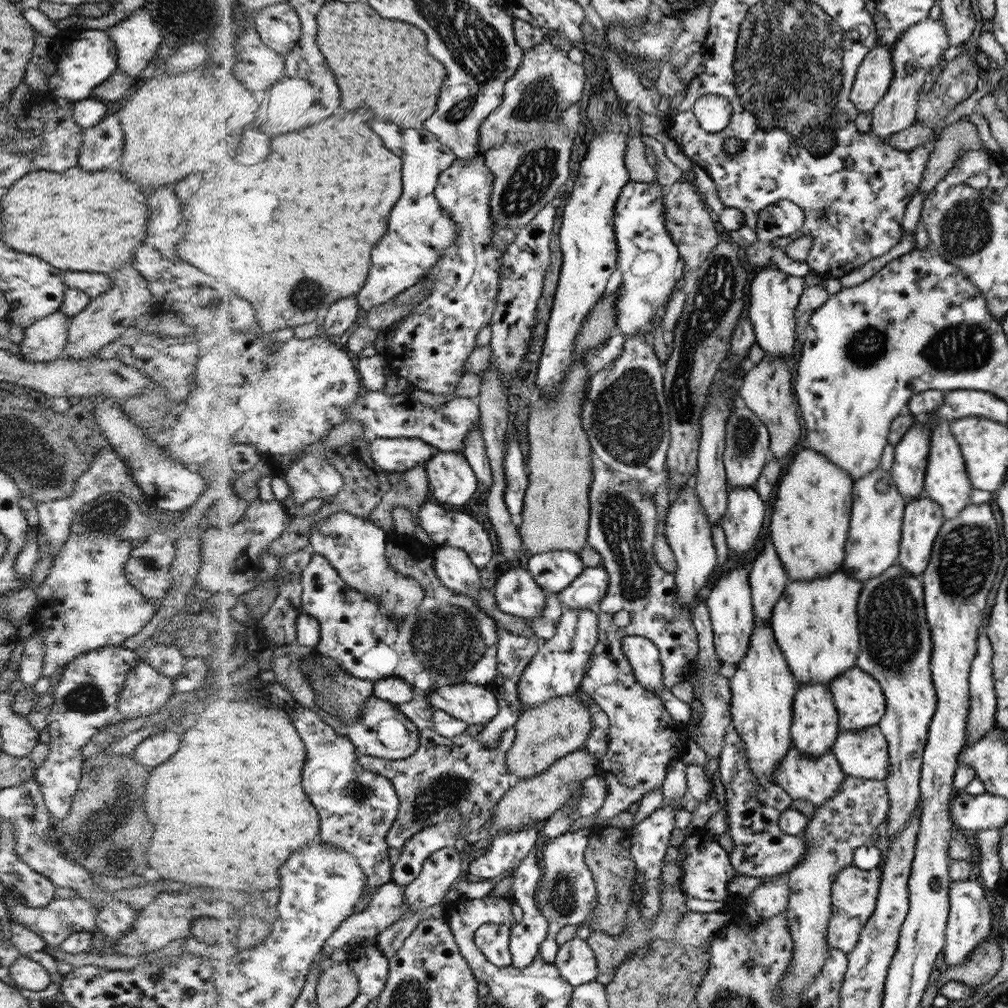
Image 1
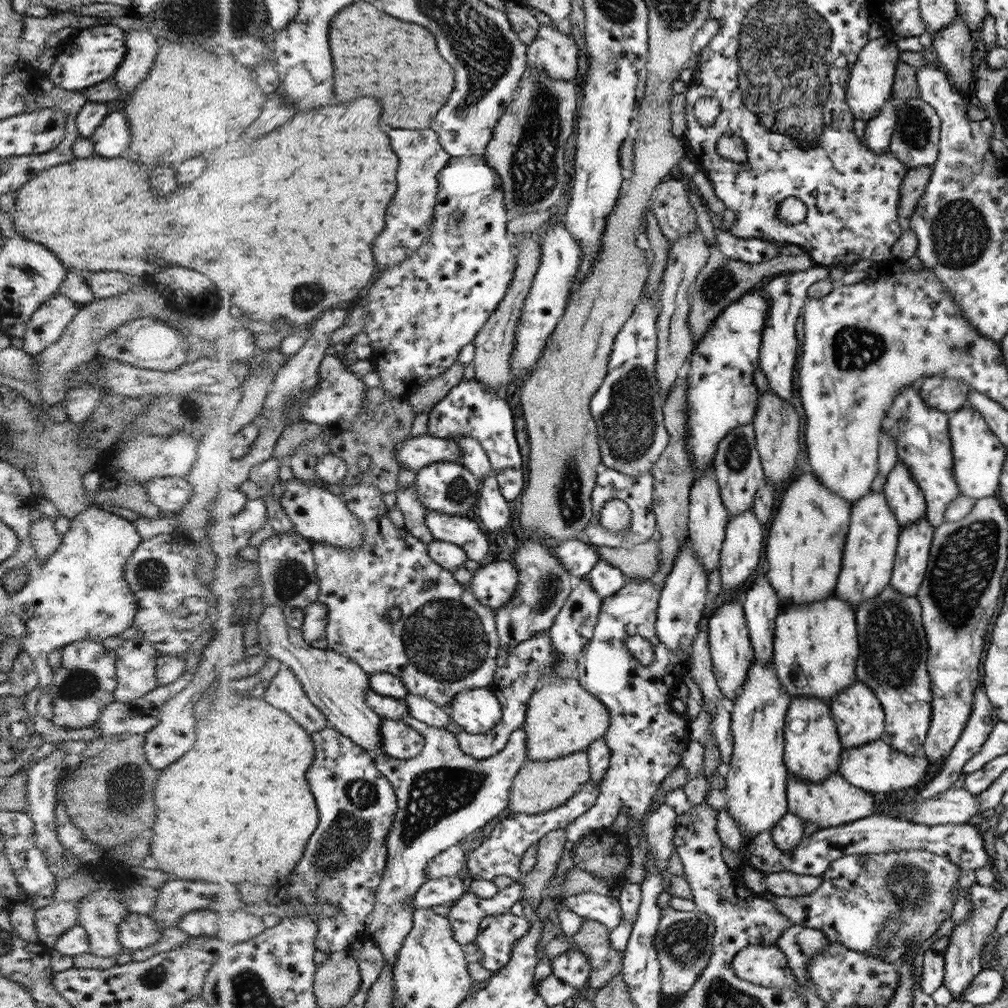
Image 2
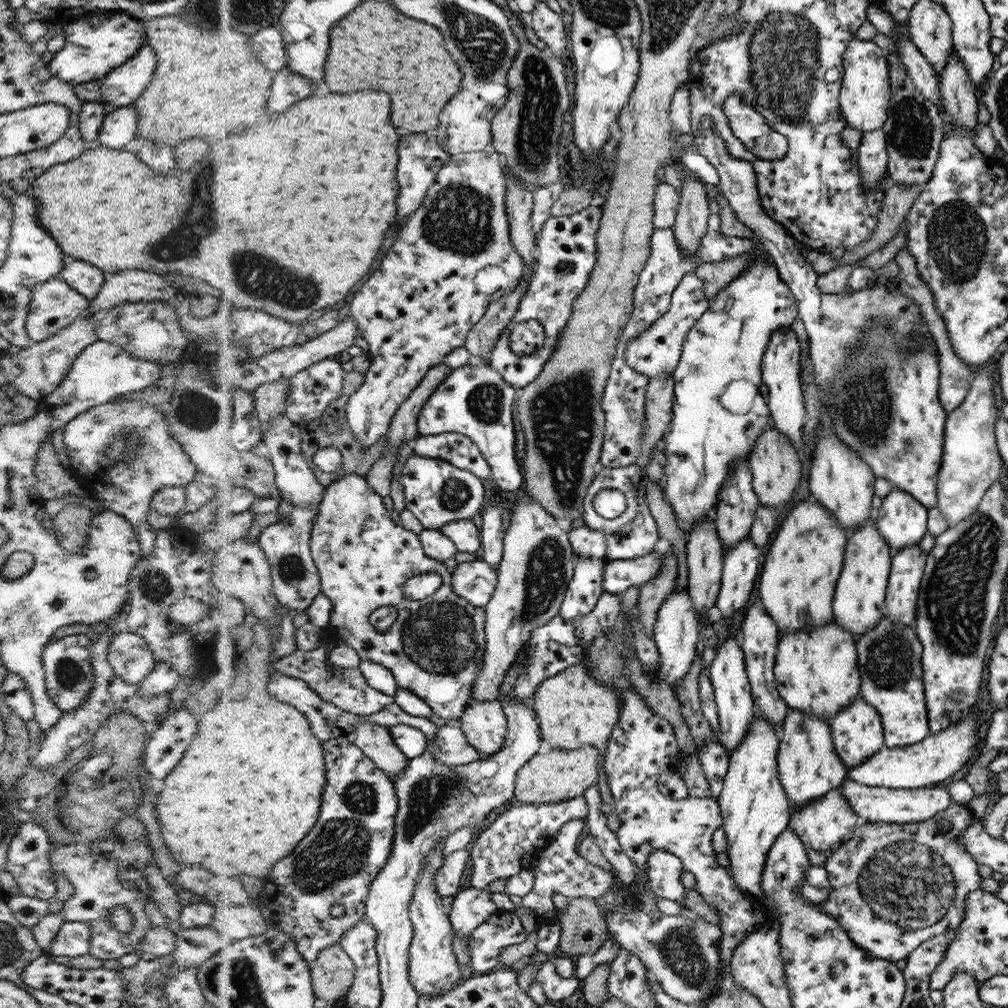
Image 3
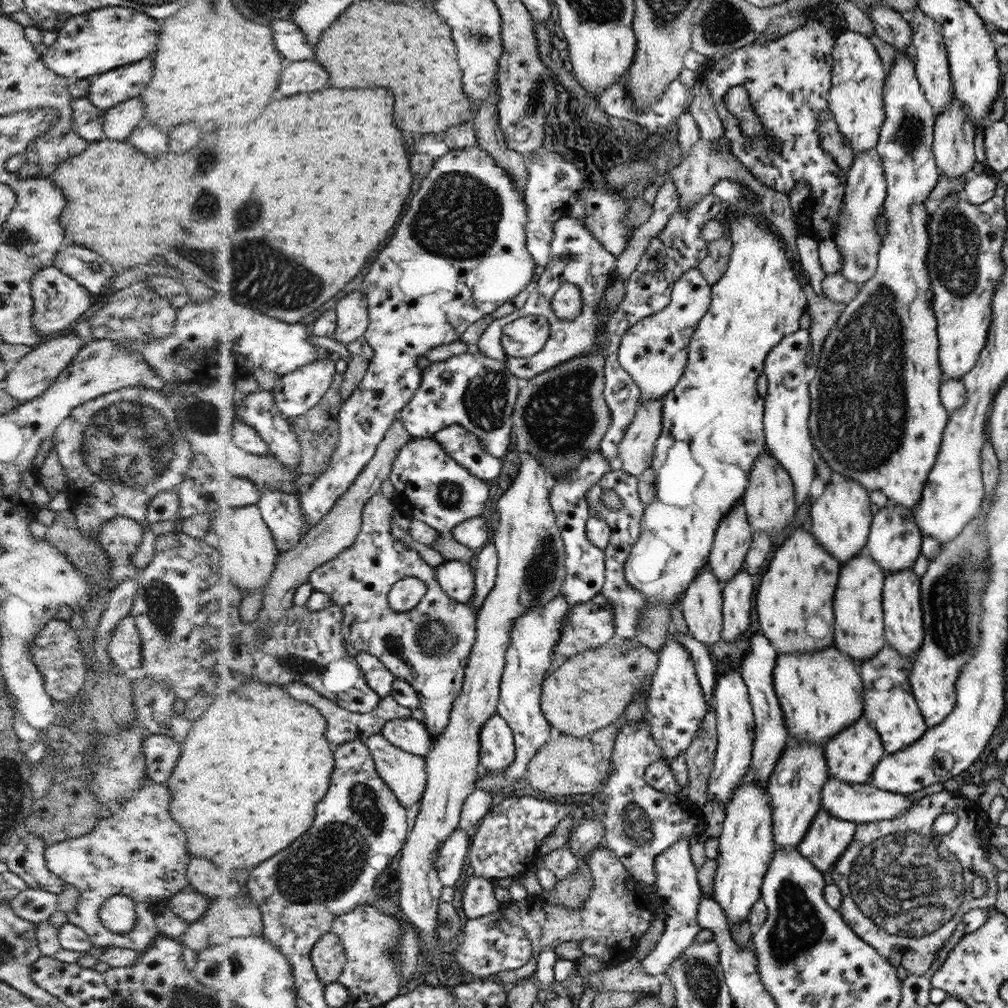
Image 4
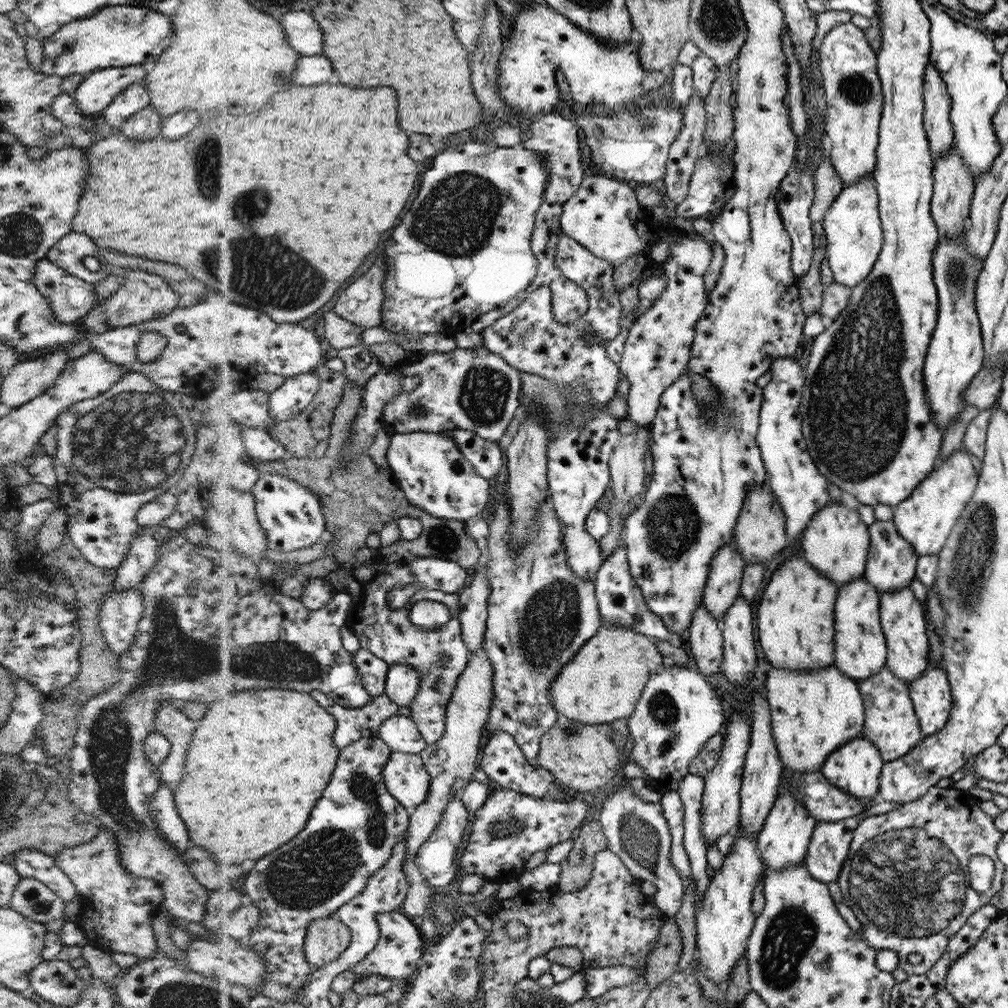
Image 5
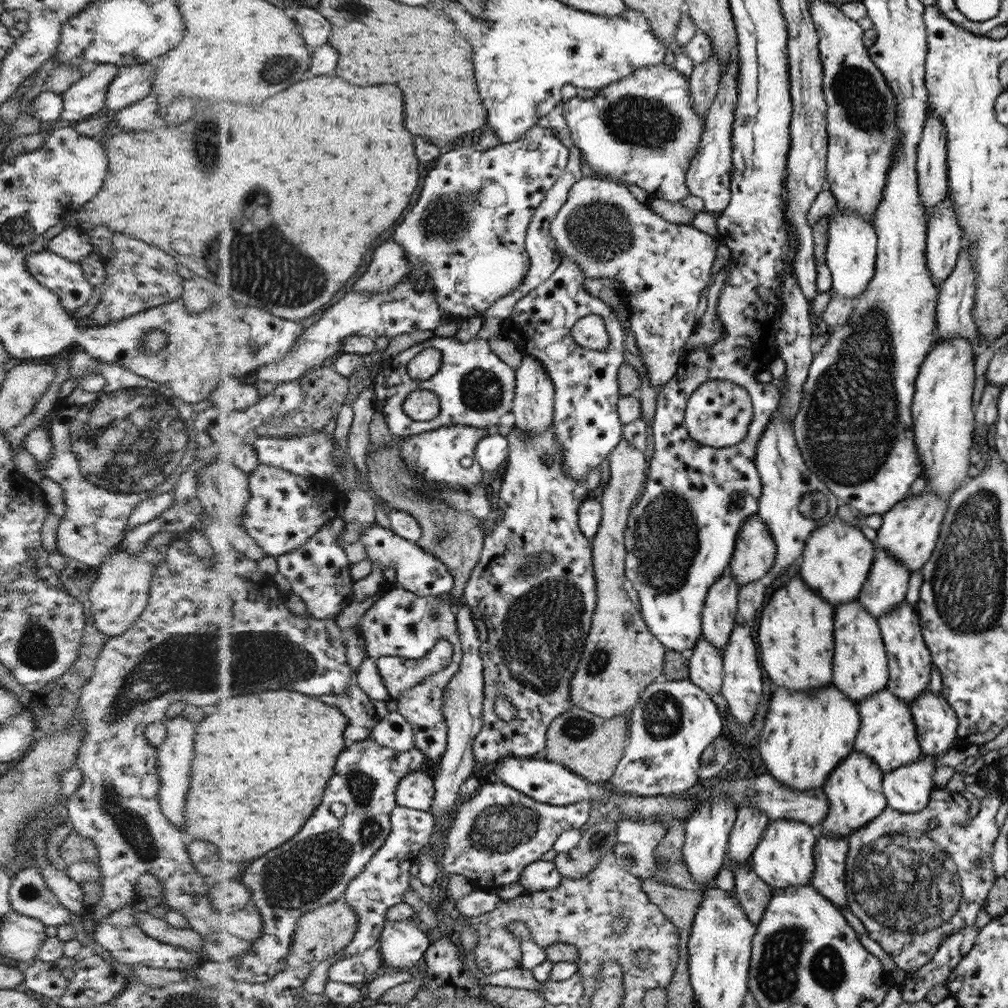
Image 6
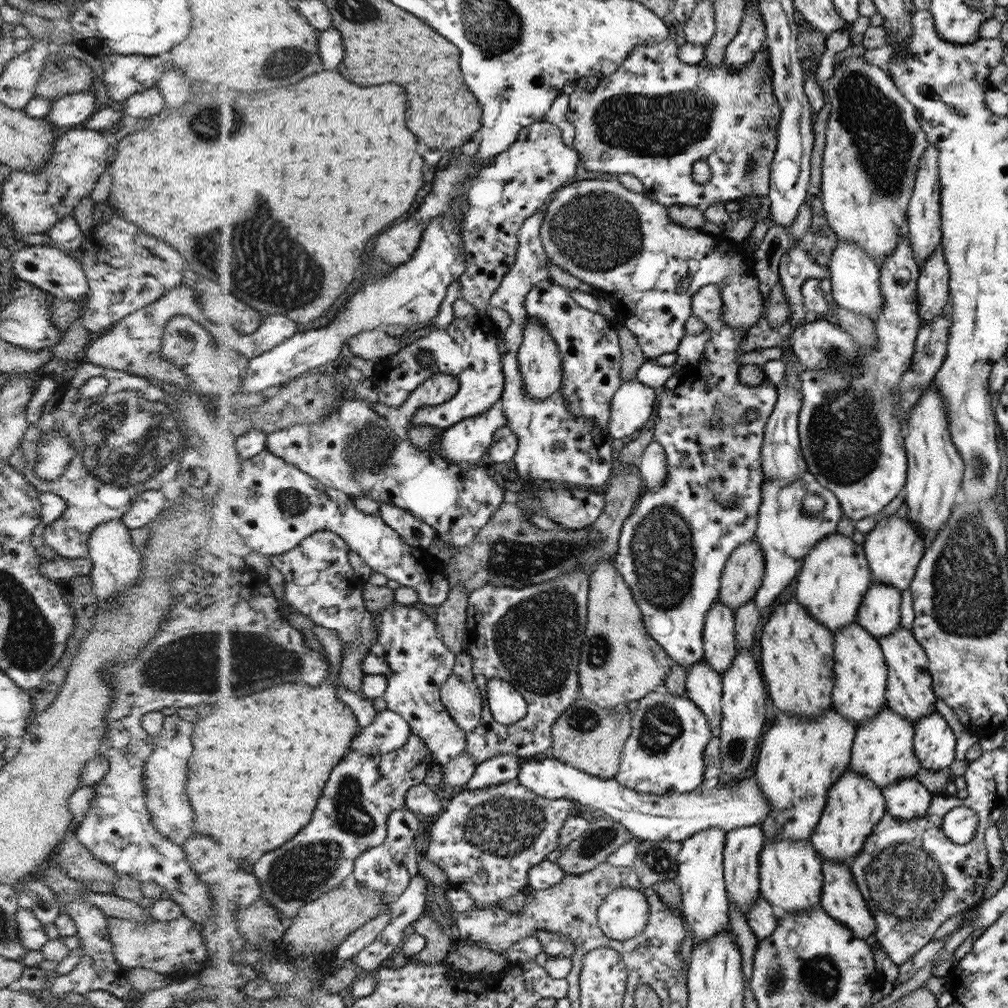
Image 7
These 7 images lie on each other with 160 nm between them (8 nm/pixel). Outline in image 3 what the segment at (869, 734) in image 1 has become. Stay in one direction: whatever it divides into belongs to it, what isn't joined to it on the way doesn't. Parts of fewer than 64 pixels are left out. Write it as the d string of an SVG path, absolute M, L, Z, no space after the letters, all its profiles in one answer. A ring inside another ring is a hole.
M974 712L959 720L954 727L929 735L927 739L910 747L888 748L886 745L869 759L847 771L847 778L860 784L893 789L915 789L939 786L958 773L974 752L978 742L978 721Z

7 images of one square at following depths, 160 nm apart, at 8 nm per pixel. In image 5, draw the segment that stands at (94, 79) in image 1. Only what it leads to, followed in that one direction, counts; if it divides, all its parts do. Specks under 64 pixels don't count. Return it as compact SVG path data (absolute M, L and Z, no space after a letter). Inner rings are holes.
M108 4L99 8L91 15L64 24L52 36L44 37L44 56L39 70L47 75L58 75L66 78L72 74L88 75L102 68L143 65L148 61L158 60L164 49L168 48L172 35L173 26L171 18L168 18L163 12L144 6L124 6L123 4L112 6Z

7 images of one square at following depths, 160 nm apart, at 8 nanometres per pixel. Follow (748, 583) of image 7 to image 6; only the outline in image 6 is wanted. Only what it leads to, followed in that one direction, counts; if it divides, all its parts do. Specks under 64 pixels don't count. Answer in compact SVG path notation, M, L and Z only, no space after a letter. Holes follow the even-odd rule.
M756 513L740 527L738 542L731 558L730 574L742 585L761 579L766 581L775 564L777 544L768 524Z

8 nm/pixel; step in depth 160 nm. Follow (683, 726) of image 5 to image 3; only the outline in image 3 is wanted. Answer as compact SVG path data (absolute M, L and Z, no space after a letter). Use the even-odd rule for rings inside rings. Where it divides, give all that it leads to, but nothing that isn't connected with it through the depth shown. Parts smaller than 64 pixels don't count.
M687 589L680 592L674 590L668 596L664 606L660 608L659 618L655 624L654 640L660 653L660 666L657 673L671 684L675 692L696 658L696 642L698 642L698 620L696 620L696 612L692 608L692 600Z

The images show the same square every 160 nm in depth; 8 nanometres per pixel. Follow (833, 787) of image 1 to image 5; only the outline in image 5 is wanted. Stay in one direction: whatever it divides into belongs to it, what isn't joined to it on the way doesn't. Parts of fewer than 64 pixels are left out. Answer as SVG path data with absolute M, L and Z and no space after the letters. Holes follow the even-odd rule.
M876 798L875 804L871 805L862 814L858 814L858 816L838 822L818 822L818 826L815 827L814 834L811 836L810 846L807 848L807 856L804 860L806 868L816 880L826 884L837 882L839 874L843 870L844 861L851 850L852 839L858 823L866 817L883 814L902 805L904 805L904 802L888 802L888 800L883 800L882 798L877 800Z

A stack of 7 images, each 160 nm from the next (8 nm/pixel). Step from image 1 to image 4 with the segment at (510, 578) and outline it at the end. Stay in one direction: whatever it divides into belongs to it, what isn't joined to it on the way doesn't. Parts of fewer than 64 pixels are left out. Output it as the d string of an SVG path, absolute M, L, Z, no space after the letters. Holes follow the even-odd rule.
M446 560L436 568L439 572L437 579L440 579L448 596L468 605L474 597L476 586L475 572L470 565L461 560Z

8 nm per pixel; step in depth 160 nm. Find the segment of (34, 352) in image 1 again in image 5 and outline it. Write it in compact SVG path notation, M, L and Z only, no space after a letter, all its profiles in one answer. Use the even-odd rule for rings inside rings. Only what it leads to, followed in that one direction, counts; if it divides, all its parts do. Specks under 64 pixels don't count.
M48 258L38 261L33 281L60 322L78 322L98 304L93 284L66 272Z

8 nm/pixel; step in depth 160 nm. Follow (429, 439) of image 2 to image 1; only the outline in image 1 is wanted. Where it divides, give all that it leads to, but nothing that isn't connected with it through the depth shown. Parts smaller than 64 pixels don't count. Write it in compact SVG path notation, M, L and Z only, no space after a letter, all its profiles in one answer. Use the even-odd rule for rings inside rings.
M372 437L371 449L376 464L392 473L406 473L418 465L428 464L440 452L421 438Z

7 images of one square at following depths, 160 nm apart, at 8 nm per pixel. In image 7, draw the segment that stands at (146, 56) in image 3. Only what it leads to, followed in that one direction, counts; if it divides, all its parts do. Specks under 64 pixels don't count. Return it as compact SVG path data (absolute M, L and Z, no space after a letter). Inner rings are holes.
M88 89L54 100L46 119L57 127L78 129L83 127L97 110L96 96Z

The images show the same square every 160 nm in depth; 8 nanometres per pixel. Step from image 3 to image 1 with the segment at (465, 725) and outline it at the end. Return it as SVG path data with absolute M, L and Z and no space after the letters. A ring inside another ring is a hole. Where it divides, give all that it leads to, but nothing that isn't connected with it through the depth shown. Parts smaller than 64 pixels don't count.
M460 683L436 689L426 698L435 708L441 708L468 722L468 726L487 724L499 714L495 693L485 685Z

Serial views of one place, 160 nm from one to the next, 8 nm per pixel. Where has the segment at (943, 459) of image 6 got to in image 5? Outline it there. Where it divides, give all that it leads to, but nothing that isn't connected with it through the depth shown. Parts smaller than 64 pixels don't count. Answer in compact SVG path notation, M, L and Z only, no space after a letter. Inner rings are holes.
M967 227L964 228L964 233L958 235L955 239L948 237L940 239L940 248L934 250L934 258L932 258L933 279L937 288L939 309L937 325L923 366L923 377L926 385L926 396L928 396L929 403L935 410L935 419L941 424L941 427L944 427L945 431L947 431L949 422L952 422L952 419L966 407L963 399L966 390L968 390L968 383L972 382L983 369L983 360L986 358L983 349L981 322L977 315L975 300L977 295L976 285L983 266L978 263L974 256L968 254L968 250L964 246L964 242L967 240L966 229Z

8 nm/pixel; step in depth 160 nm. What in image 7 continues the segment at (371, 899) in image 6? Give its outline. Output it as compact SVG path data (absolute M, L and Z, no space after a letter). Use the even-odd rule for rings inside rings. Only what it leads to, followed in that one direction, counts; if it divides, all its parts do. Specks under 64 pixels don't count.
M408 808L395 810L391 814L389 828L387 842L365 852L357 860L355 877L358 882L365 884L365 886L383 892L385 900L392 905L413 883L412 874L408 872L408 852L412 846L415 846L414 842L418 840L418 836L422 836L422 832L425 831L424 822L420 820L420 816Z

